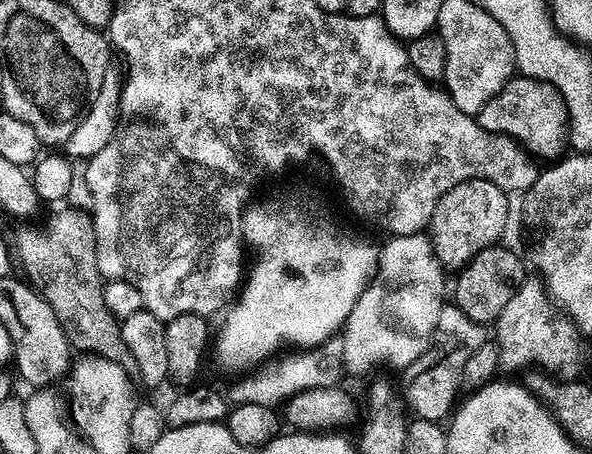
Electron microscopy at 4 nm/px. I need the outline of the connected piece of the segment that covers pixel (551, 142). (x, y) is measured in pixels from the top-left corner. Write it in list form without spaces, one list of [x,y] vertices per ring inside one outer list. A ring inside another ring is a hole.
[[[522,75],[509,80],[503,90],[494,94],[494,98],[482,106],[478,119],[486,130],[512,137],[533,157],[545,156],[548,162],[555,161],[565,151],[570,131],[566,102],[560,91],[552,84]]]

